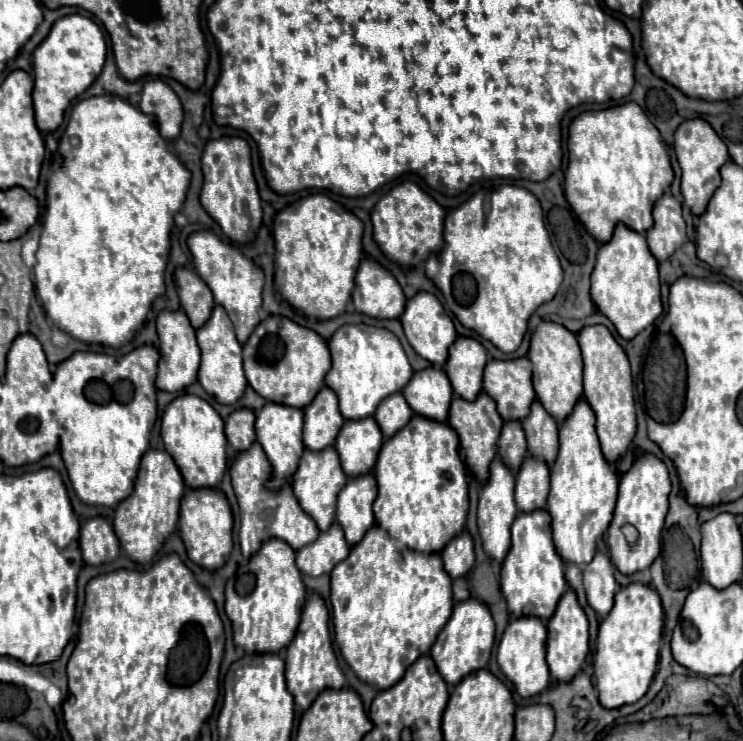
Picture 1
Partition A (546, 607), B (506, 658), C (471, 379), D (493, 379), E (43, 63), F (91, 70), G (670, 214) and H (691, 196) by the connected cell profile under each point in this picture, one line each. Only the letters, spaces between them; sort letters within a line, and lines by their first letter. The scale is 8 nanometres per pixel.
A
B
C
D
E F
G
H

